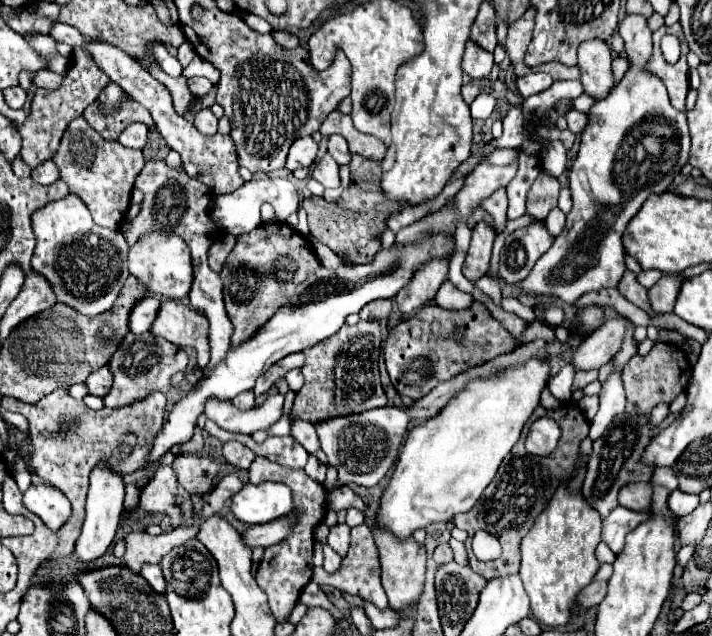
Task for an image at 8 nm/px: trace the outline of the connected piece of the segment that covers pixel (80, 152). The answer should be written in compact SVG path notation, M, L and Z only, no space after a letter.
M76 118L66 128L62 144L52 160L60 170L60 178L66 180L70 192L78 194L84 200L84 204L92 212L94 222L98 226L118 230L130 206L130 192L134 178L144 166L142 150L122 148L122 144L118 142L104 140L94 128L88 126L84 118Z

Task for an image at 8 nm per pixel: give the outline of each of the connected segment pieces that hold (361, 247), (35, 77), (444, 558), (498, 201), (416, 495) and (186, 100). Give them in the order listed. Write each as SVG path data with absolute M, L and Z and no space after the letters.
M352 154L350 172L352 172L350 184L336 202L328 204L328 206L312 206L312 198L306 198L306 200L302 200L302 206L308 212L310 234L316 240L330 246L338 256L342 256L354 264L362 264L362 262L370 262L374 258L374 254L380 250L380 238L388 230L388 226L386 226L388 216L406 206L404 206L404 202L386 200L386 196L380 188L380 176L382 176L380 162L376 162L372 158L364 158L360 154Z
M38 70L32 74L32 82L40 88L48 88L48 90L56 90L62 84L62 76L50 70Z
M440 544L440 546L436 546L436 550L434 550L434 562L438 564L438 566L442 566L442 564L446 564L446 562L452 562L454 560L454 552L452 552L452 548L450 548L450 544Z
M498 188L490 198L482 202L482 208L492 216L494 228L498 234L506 230L506 210L508 210L508 200L506 200L506 188Z
M530 360L522 366L506 368L506 372L498 376L478 378L470 382L464 388L464 392L452 398L450 404L438 416L412 428L396 460L392 478L380 496L380 504L376 510L376 528L388 530L396 538L404 540L410 538L412 532L418 528L426 528L428 524L434 522L448 522L454 514L468 512L478 502L484 488L492 482L506 454L518 442L524 424L538 406L542 388L548 384L548 374L550 368L546 362Z
M164 76L160 80L164 86L168 86L168 90L172 92L172 98L174 98L174 110L184 116L194 100L194 94L190 92L188 84L186 84L186 78L180 76L180 78L172 78L172 76Z

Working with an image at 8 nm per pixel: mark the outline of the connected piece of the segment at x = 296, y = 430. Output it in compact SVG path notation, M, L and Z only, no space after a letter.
M292 420L292 432L290 436L294 440L298 440L312 456L324 456L320 444L318 444L318 434L316 434L316 428L308 422L302 422L302 420Z

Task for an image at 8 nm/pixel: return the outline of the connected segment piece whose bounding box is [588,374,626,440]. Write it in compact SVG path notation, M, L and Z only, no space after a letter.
M620 374L610 376L610 380L606 380L602 384L600 390L600 410L598 414L590 420L590 440L598 440L614 422L616 416L620 416L624 412L626 406L626 396L624 396L624 388L622 388L622 380Z

